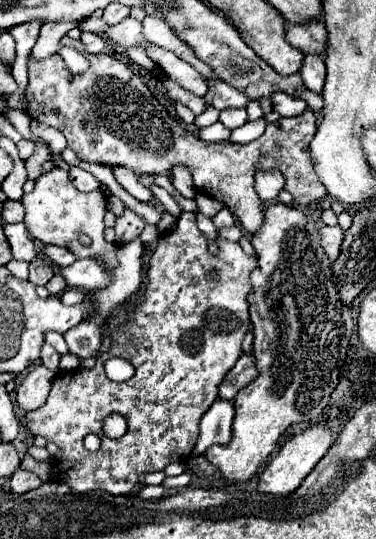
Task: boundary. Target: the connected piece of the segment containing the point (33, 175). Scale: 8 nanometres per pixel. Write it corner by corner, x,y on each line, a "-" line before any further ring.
38,146
36,152
26,160
26,170
28,170
28,180
36,180
42,174
42,164
48,160
50,154
44,146

